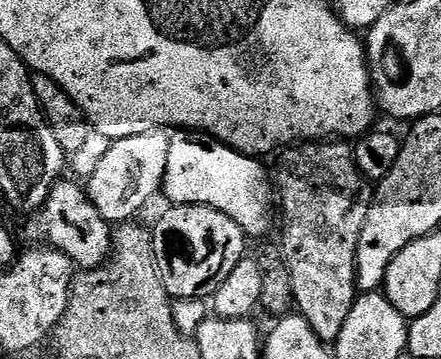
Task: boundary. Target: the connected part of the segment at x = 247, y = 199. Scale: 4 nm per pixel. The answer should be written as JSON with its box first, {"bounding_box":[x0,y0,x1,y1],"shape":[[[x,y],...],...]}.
{"bounding_box":[162,129,275,240],"shape":[[[176,129],[171,134],[169,164],[163,177],[162,194],[176,206],[208,206],[225,212],[229,220],[236,222],[244,234],[255,240],[268,232],[273,220],[273,200],[275,201],[272,175],[270,178],[266,168],[259,162],[262,161],[258,157],[224,146],[209,134]]]}

